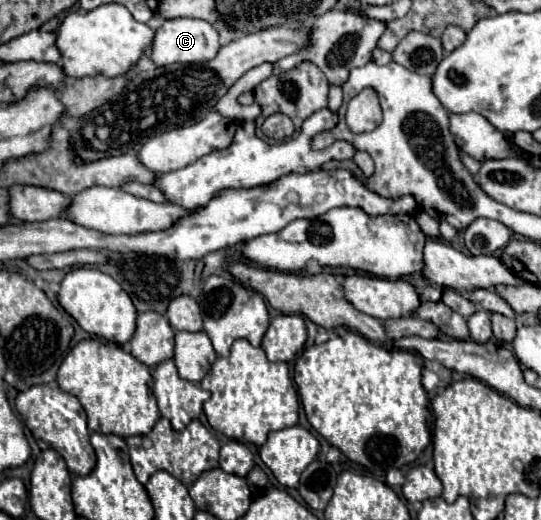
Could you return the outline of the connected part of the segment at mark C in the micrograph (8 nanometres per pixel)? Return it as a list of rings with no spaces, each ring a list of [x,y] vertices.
[[[177,17],[177,19],[167,19],[157,31],[153,39],[153,49],[151,49],[151,59],[163,67],[171,63],[203,63],[213,59],[219,51],[219,33],[217,29],[205,21],[205,19],[193,19],[193,17]]]

